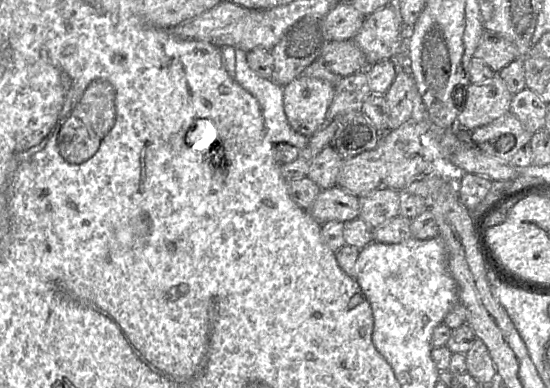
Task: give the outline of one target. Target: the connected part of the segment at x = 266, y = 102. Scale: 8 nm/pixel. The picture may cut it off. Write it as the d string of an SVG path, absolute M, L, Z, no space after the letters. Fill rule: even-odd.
M236 47L234 80L258 101L267 133L274 145L287 143L303 150L309 137L296 132L289 124L283 106L283 87L256 74L247 63L247 52Z

